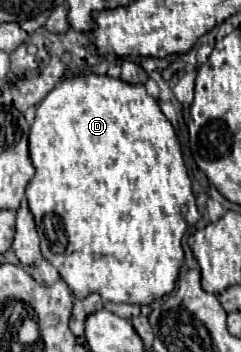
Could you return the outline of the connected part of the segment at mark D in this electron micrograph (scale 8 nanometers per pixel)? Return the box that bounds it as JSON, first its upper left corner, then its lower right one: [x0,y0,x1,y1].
[26,74,200,304]

